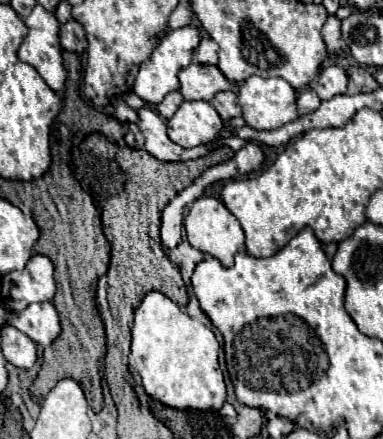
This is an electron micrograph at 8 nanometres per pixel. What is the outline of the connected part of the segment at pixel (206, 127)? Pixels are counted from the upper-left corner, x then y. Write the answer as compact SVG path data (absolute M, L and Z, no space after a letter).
M184 101L172 119L168 119L168 137L184 147L198 147L198 145L210 145L220 141L220 145L228 145L234 151L244 147L244 139L232 135L222 139L220 133L224 129L224 123L216 109L206 101Z

